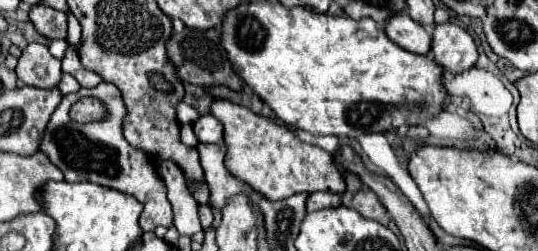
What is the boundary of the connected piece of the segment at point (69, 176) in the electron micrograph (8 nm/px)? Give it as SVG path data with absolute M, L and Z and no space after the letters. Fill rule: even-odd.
M98 84L96 88L82 88L74 94L68 94L62 98L58 110L52 114L50 122L46 124L46 130L40 140L40 152L44 152L54 166L58 166L68 182L94 182L102 184L108 188L116 188L124 194L134 196L138 202L144 204L144 212L140 216L140 228L144 232L154 232L156 226L172 226L174 214L172 206L166 198L166 188L164 182L156 176L156 168L152 166L148 154L144 150L132 148L126 138L120 134L122 126L122 116L124 116L124 102L122 102L122 92L110 84ZM92 96L98 98L104 108L106 108L106 118L98 122L88 122L88 124L78 124L70 118L70 108L76 100Z

